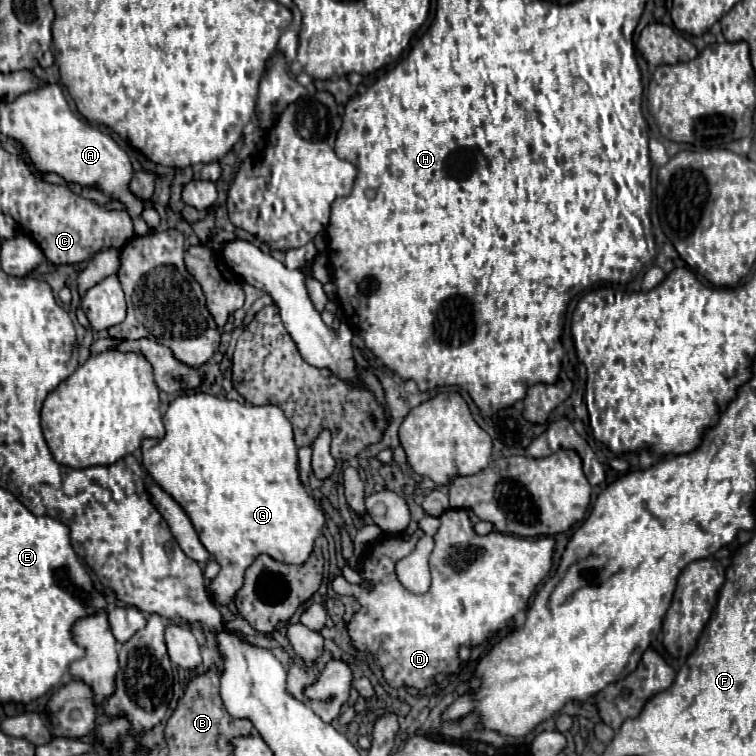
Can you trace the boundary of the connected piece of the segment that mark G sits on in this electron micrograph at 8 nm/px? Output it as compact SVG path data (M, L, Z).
M198 392L174 398L162 422L166 436L142 452L142 464L154 482L182 506L194 524L200 542L222 566L220 574L210 584L212 600L216 604L226 606L236 598L246 568L262 552L286 564L306 562L314 540L324 526L324 514L300 482L298 448L294 444L292 424L278 406L250 406Z

